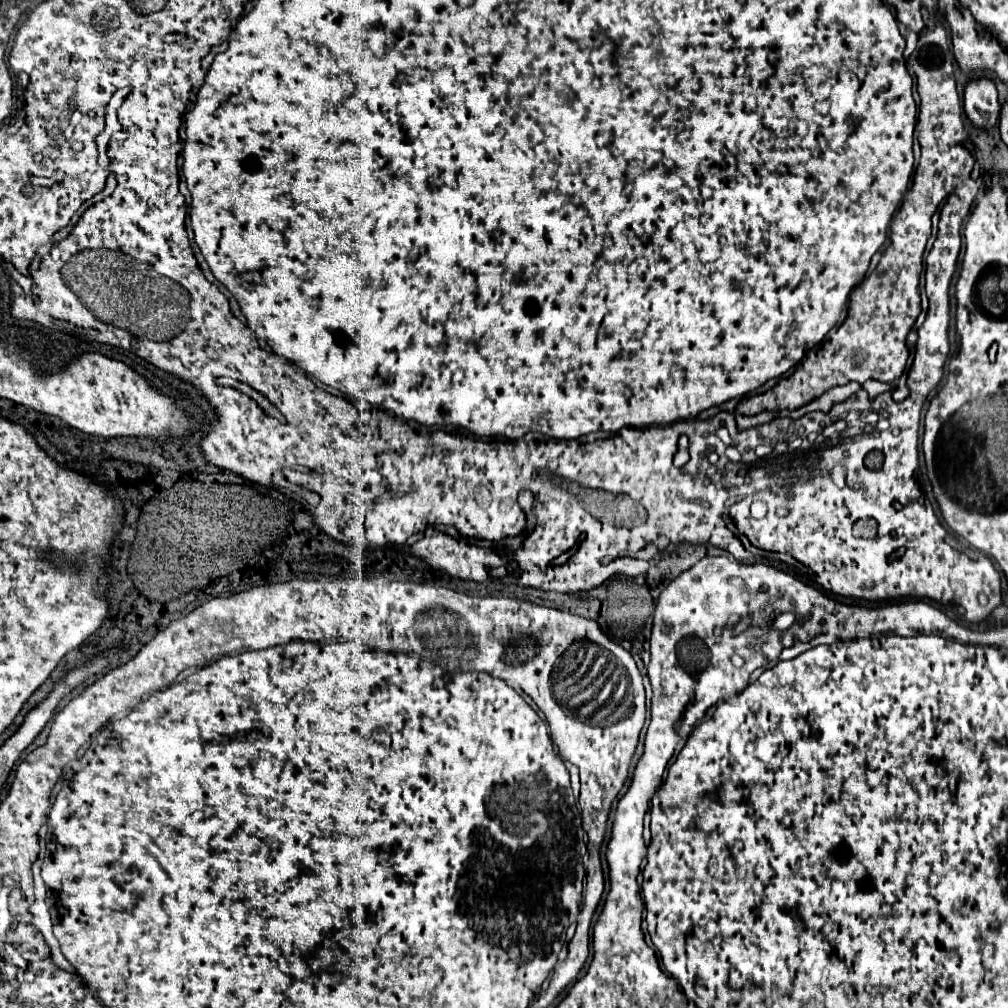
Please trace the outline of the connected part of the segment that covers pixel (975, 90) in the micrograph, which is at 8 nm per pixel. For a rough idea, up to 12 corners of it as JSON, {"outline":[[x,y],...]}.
{"outline":[[991,78],[965,86],[965,114],[979,128],[999,120]]}

